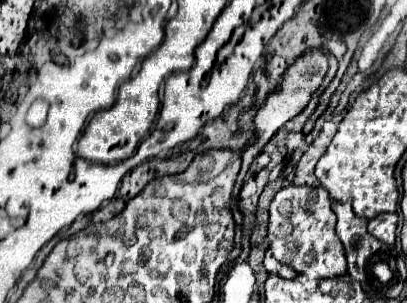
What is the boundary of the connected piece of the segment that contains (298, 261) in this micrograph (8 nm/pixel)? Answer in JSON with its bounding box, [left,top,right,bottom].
[269,185,347,279]

